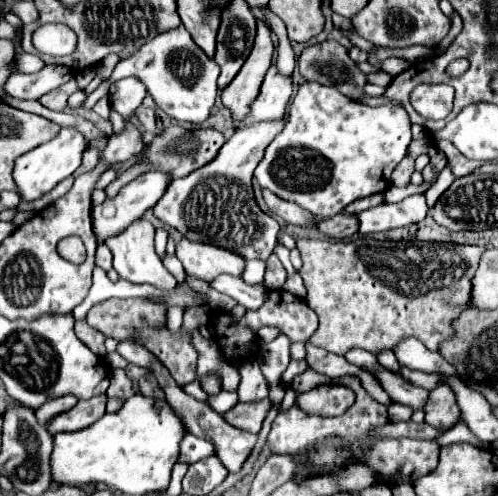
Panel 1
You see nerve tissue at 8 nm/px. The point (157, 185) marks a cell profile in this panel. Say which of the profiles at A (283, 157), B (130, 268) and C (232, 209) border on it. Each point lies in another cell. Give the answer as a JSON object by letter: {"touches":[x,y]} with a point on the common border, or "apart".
{"A":"apart","B":{"touches":[123,230]},"C":{"touches":[162,194]}}

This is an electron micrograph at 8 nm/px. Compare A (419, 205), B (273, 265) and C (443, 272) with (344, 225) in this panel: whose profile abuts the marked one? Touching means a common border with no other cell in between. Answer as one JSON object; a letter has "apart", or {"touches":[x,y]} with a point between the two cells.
{"A":{"touches":[357,224]},"B":"apart","C":{"touches":[338,239]}}

